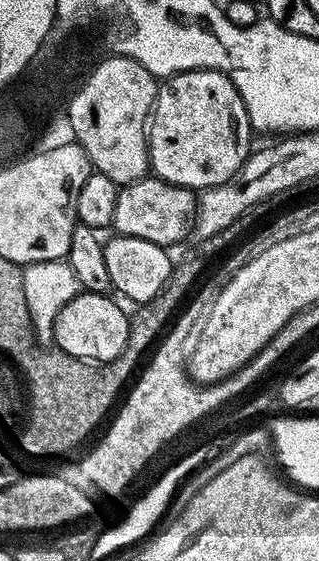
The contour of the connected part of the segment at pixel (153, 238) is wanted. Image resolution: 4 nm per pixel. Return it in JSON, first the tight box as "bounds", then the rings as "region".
{"bounds":[113,178,199,249],"region":[[[158,178],[134,180],[132,184],[120,187],[117,210],[113,214],[113,228],[120,236],[145,238],[145,242],[160,244],[170,249],[179,244],[197,224],[199,200],[190,188],[180,184],[167,184]]]}

